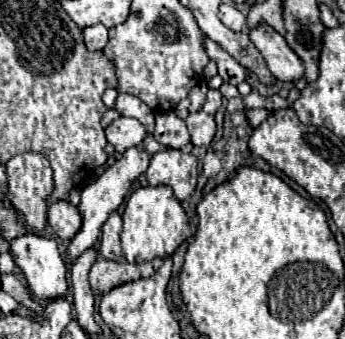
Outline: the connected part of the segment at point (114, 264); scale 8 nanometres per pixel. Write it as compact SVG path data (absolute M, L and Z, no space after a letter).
M99 257L91 267L89 283L97 293L107 293L111 287L117 287L121 283L135 281L141 277L151 277L161 265L163 265L161 257L155 257L153 261L145 261L141 265Z

